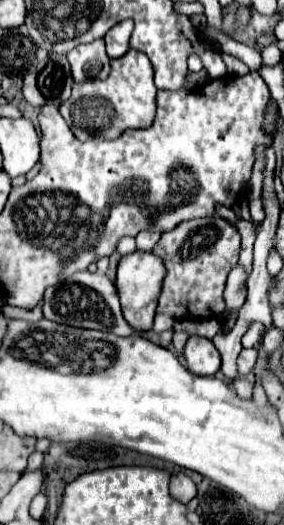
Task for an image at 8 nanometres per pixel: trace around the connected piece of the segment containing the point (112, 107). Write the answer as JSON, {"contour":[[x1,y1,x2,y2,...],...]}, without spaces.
{"contour":[[130,49,126,55,112,59,112,71,108,79,74,85,70,99,60,105,60,113,80,141,86,141,92,135,116,139,126,129,152,125,156,117,156,91,152,63,144,53]]}

